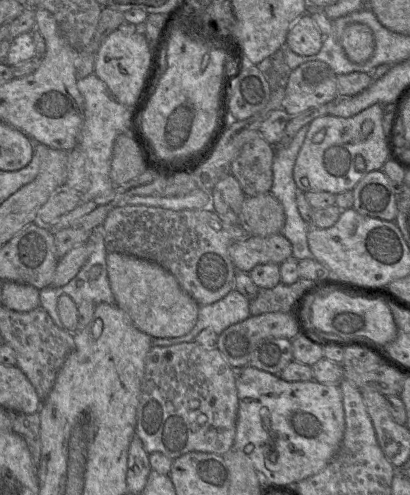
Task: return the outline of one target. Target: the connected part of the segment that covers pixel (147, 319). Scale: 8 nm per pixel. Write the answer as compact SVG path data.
M108 252L106 266L114 304L129 316L139 330L157 338L175 338L184 336L193 329L198 318L199 304L181 288L169 271L157 263L118 252Z

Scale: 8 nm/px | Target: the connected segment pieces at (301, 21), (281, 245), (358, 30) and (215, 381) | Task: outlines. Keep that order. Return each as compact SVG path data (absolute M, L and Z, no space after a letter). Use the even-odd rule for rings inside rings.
M305 13L289 29L286 45L294 53L302 56L317 54L323 44L324 36L316 26L311 15Z
M281 233L266 237L250 236L232 244L229 256L237 271L249 273L259 264L280 265L292 256L292 246Z
M362 23L347 25L343 29L339 43L347 58L357 64L366 62L375 49L375 40L371 29Z
M195 341L151 347L135 428L148 454L160 452L172 460L188 452L223 455L233 448L237 413L236 370L217 348L205 348Z

